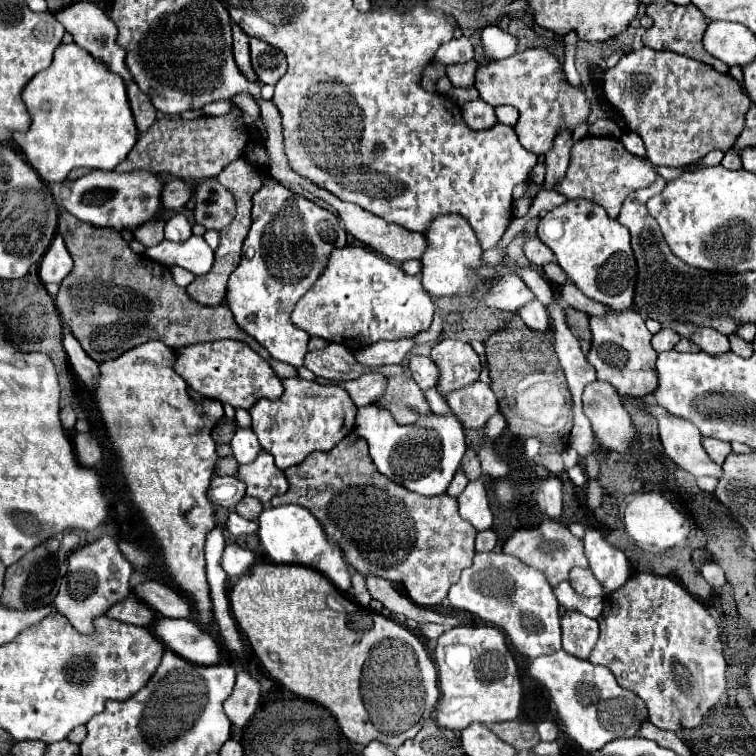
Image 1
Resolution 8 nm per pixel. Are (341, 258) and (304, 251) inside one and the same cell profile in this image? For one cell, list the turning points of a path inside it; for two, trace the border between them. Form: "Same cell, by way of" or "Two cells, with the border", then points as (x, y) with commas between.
Two cells, with the border (296, 305), (324, 272), (330, 258), (330, 253), (335, 248), (342, 248), (349, 244)

